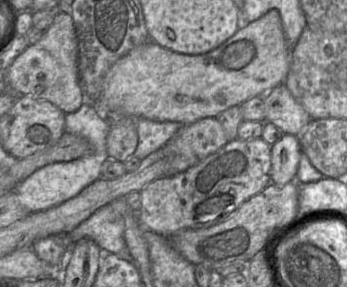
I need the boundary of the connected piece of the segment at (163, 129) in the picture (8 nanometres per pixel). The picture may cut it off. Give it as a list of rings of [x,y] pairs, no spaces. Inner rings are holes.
[[[145,118],[135,119],[138,143],[133,156],[140,160],[163,147],[182,127],[173,121],[158,122]]]

